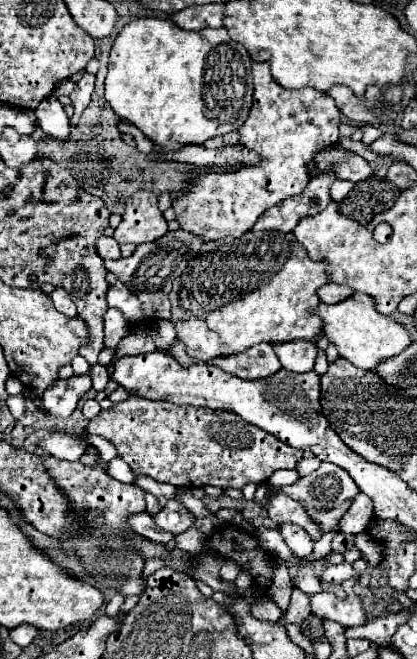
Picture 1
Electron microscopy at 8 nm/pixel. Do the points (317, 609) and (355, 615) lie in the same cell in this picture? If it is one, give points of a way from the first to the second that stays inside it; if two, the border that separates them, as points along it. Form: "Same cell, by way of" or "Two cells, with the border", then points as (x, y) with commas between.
Same cell, by way of (336, 615)

